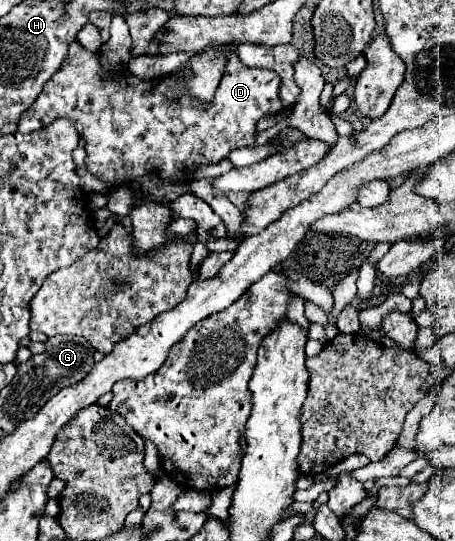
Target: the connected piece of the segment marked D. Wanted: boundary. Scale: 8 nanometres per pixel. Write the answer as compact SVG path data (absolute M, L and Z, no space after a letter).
M77 39L69 45L69 55L63 61L61 69L45 83L33 105L21 115L17 131L19 133L33 133L47 127L54 119L65 117L71 119L85 141L85 165L87 169L113 187L129 184L133 187L137 201L157 201L169 203L183 193L189 193L189 187L183 179L183 169L187 165L209 165L225 159L231 149L235 147L253 147L255 145L255 123L263 115L273 115L283 111L281 99L277 97L279 77L273 71L263 69L243 69L239 57L231 53L225 57L223 77L215 91L211 103L197 101L187 93L179 95L179 85L175 83L173 75L163 75L157 79L139 79L129 67L103 67L99 53L85 49Z

